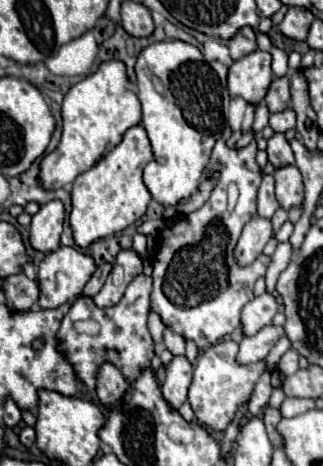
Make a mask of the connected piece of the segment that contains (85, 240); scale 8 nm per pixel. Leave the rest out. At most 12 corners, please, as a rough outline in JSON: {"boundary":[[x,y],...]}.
{"boundary":[[143,126],[75,178],[73,240],[89,248],[151,202]]}

